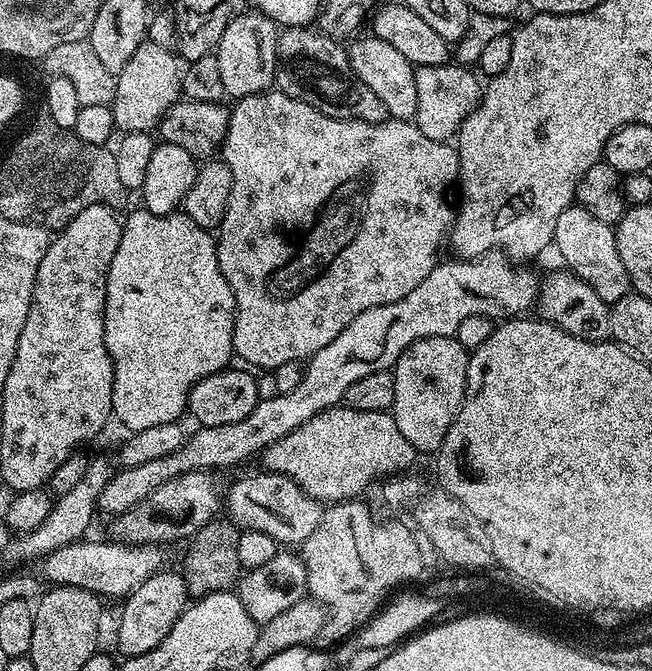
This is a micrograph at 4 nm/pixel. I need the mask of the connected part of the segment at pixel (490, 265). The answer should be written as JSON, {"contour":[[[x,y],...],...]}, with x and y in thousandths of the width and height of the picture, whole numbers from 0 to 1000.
{"contour":[[[762,373],[729,382],[725,387],[692,386],[683,393],[681,389],[670,392],[669,399],[660,402],[660,408],[653,408],[653,414],[647,414],[647,420],[641,420],[641,426],[635,426],[635,432],[629,432],[629,438],[623,438],[620,447],[592,456],[574,456],[567,462],[549,468],[549,474],[543,474],[543,480],[537,480],[531,486],[531,492],[525,492],[525,498],[518,498],[518,504],[512,504],[512,510],[506,510],[506,516],[494,516],[494,522],[488,522],[488,528],[475,532],[466,550],[463,569],[457,575],[451,575],[451,581],[413,596],[400,595],[390,605],[390,611],[383,611],[383,617],[377,617],[377,623],[371,623],[368,629],[319,638],[305,636],[301,641],[304,644],[296,648],[293,645],[278,668],[267,675],[221,687],[209,694],[189,696],[187,702],[183,699],[173,708],[170,723],[161,726],[153,738],[152,759],[156,763],[169,765],[169,769],[179,769],[196,763],[206,753],[215,751],[242,724],[252,723],[261,714],[282,705],[339,700],[337,697],[359,694],[383,680],[397,681],[405,669],[420,659],[426,659],[439,647],[457,641],[457,635],[463,635],[463,629],[475,629],[475,623],[494,617],[502,608],[517,607],[531,575],[549,569],[549,563],[561,563],[561,557],[606,544],[637,507],[652,507],[667,501],[698,501],[702,480],[709,480],[709,474],[721,474],[721,468],[739,468],[756,474],[791,474],[808,466],[804,463],[821,455],[825,440],[825,411],[808,405],[804,401],[808,398],[793,396],[775,377]]]}

